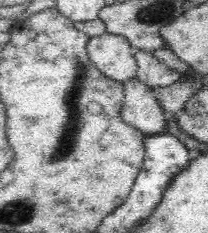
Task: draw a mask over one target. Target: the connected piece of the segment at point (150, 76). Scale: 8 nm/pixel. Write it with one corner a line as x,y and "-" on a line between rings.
134,50
133,53
137,60
136,77
143,80
143,83
155,88
165,87
180,80
181,73
163,65
152,52

